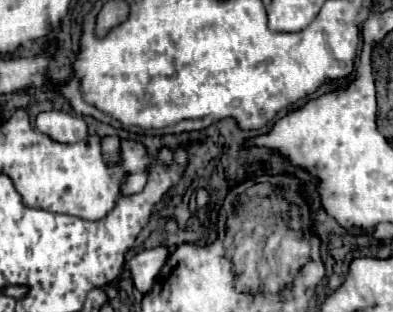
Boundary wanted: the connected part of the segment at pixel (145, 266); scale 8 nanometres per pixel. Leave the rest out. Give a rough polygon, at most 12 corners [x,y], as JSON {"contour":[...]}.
{"contour":[[143,250],[125,262],[139,292],[149,292],[169,252]]}

